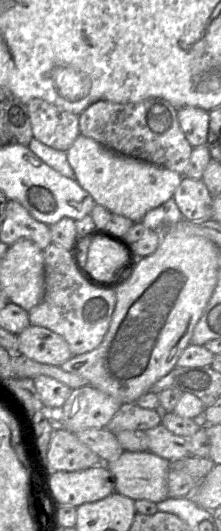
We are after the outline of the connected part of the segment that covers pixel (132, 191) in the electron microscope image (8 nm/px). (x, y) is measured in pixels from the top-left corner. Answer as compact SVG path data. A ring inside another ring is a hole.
M82 135L76 138L66 155L75 180L91 195L95 203L105 207L111 214L122 215L133 222L141 222L147 212L173 198L184 176L149 162L115 153Z

